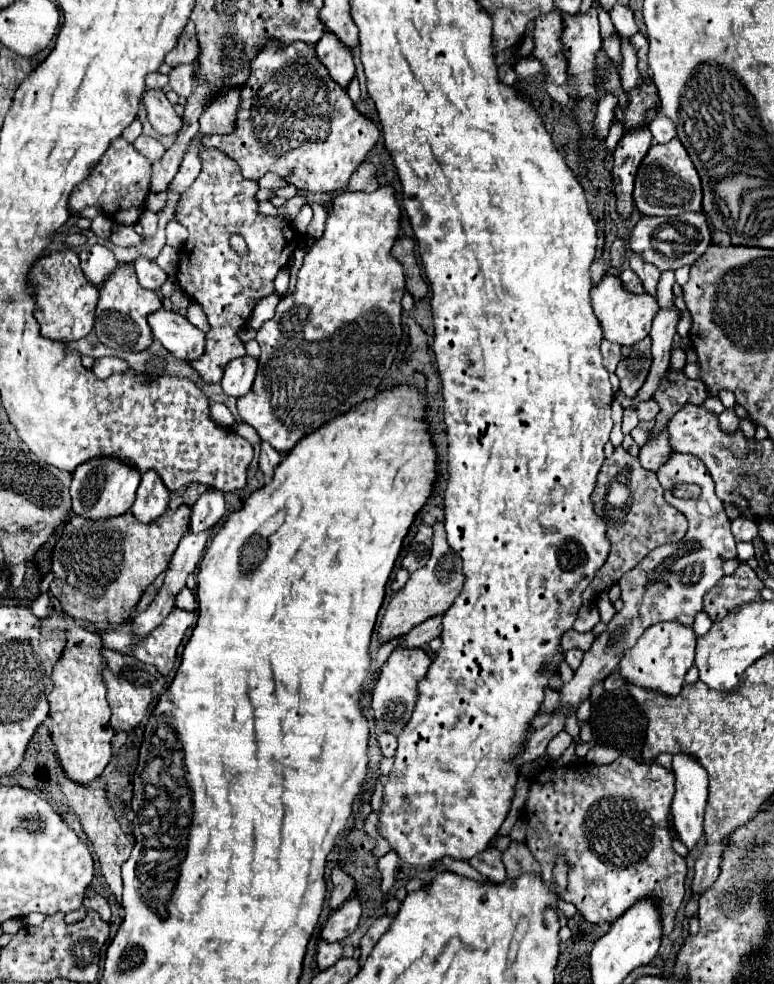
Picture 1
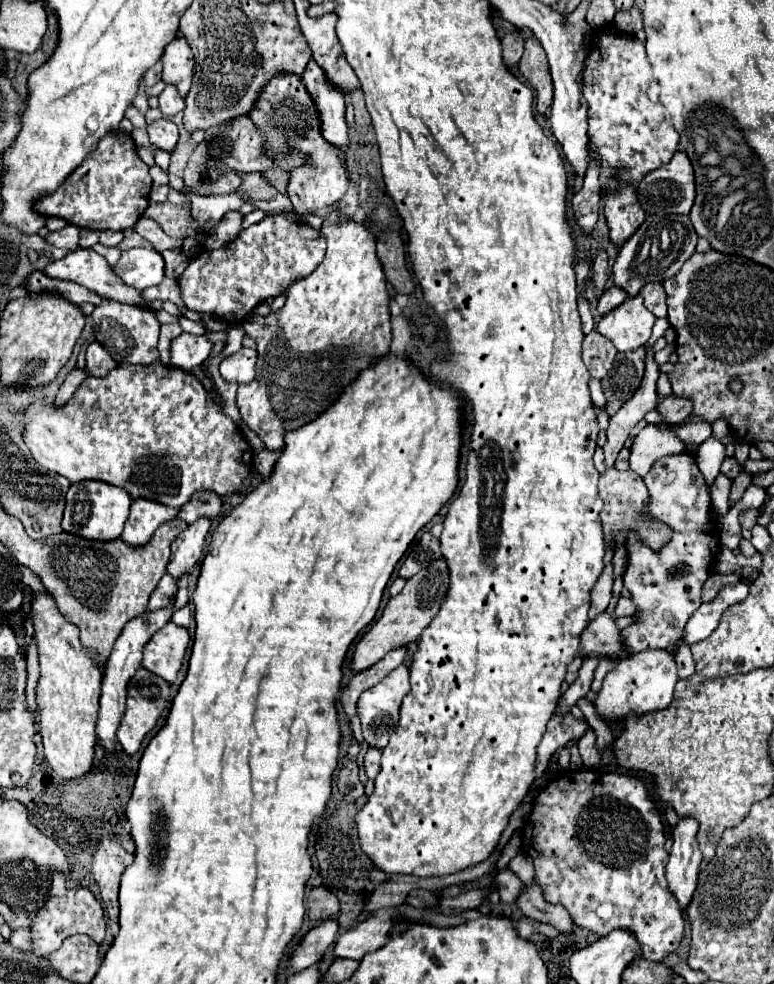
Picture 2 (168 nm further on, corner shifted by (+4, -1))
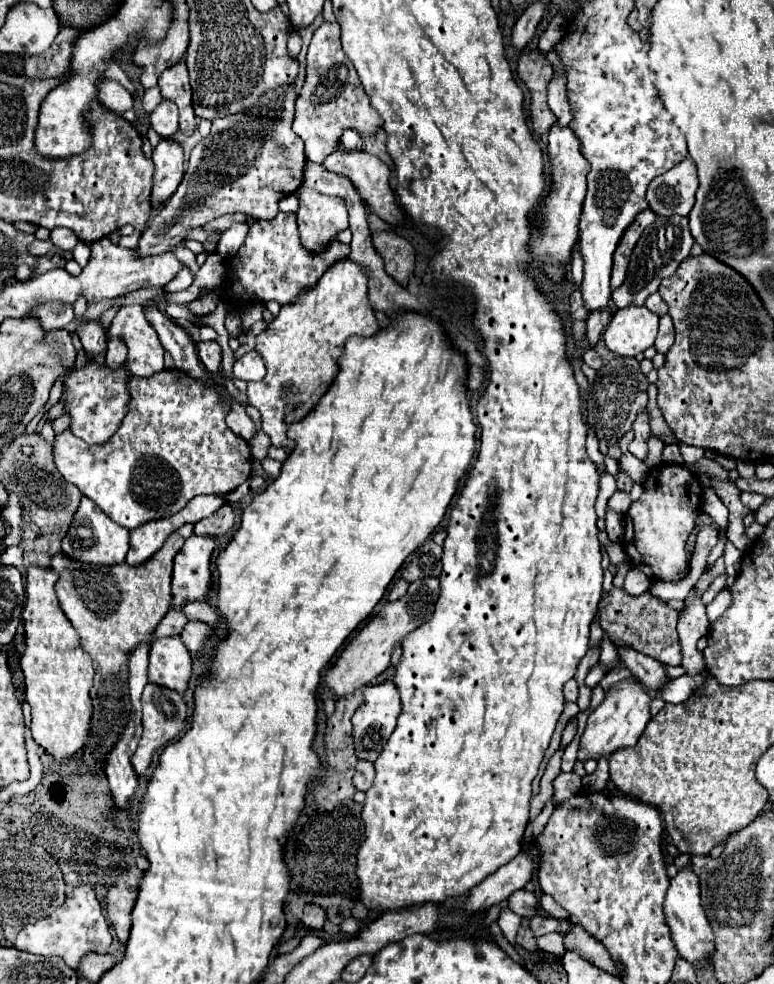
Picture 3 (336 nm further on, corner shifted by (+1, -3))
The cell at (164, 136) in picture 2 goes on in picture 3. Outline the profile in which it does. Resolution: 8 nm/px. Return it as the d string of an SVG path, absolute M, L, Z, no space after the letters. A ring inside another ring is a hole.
M161 139L153 149L153 191L151 205L159 207L165 203L177 189L183 179L183 147L175 139Z

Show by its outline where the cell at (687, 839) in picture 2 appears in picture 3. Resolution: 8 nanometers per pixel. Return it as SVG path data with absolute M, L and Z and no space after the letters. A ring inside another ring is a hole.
M685 865L683 869L679 869L679 873L671 879L671 887L667 891L663 909L665 909L667 925L671 929L671 937L675 941L679 955L691 965L707 963L707 957L713 951L713 931L703 911L701 897L699 897L699 879L695 877L695 871L691 869L691 865Z

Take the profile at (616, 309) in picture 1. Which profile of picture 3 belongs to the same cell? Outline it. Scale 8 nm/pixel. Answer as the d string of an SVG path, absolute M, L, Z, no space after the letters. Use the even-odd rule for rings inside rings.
M647 307L617 309L603 333L607 349L621 357L635 357L655 343L659 317Z

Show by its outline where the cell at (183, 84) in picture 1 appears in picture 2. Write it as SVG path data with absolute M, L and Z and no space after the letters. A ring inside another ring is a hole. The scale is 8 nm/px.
M166 87L166 89L160 93L158 103L160 103L158 109L162 111L164 117L172 117L172 115L176 115L178 111L184 109L184 99L180 99L176 87Z

